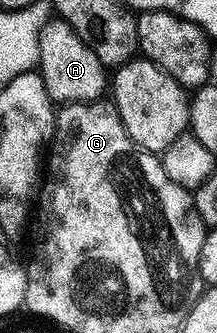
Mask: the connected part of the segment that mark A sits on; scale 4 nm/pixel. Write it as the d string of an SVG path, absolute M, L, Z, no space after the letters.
M53 17L46 25L42 25L42 33L38 37L38 53L40 62L38 70L46 85L46 93L53 104L94 103L105 94L110 83L110 75L102 61L98 61L98 53L78 37L78 33L66 20Z

